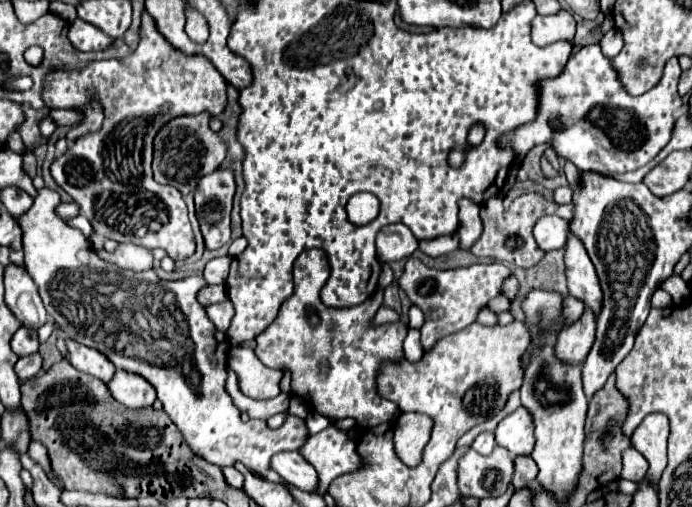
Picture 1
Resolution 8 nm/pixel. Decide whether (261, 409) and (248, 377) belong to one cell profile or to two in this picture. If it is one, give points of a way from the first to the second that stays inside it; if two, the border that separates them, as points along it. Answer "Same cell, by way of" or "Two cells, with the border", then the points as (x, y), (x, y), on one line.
Two cells, with the border (228, 367), (235, 371), (240, 389), (249, 398), (268, 400), (276, 398), (282, 393)

